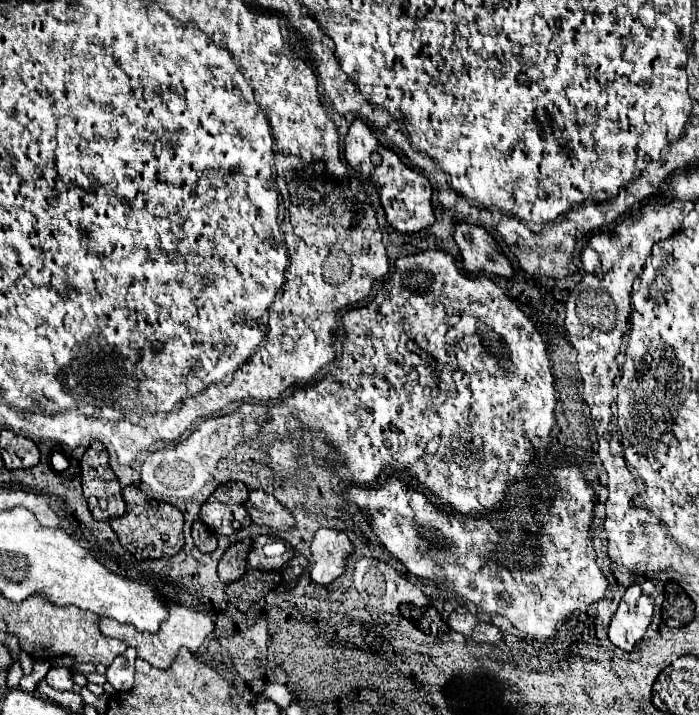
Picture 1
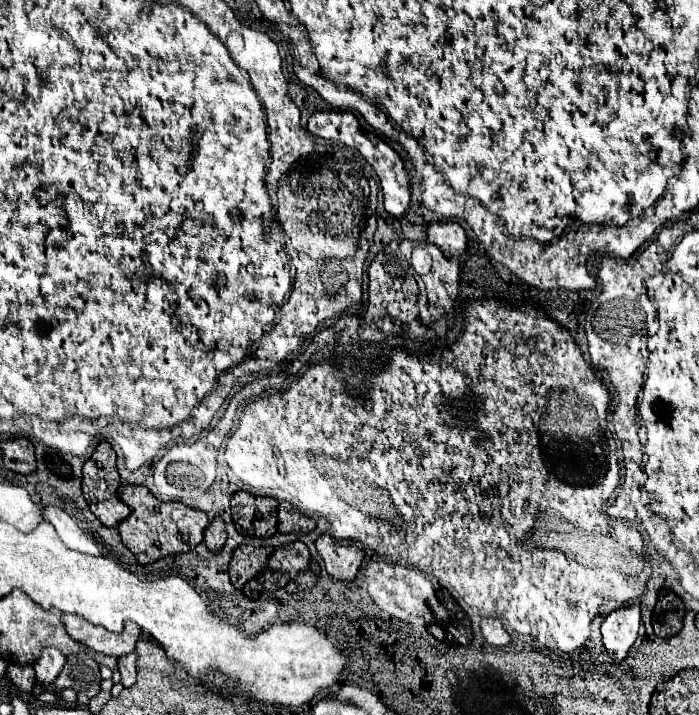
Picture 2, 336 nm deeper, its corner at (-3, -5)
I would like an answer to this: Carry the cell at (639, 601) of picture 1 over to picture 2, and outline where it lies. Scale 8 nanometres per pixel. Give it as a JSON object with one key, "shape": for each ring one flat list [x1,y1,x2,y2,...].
{"shape":[[639,605,615,609,605,617,601,625,601,635,603,635,603,645,613,661,623,661,627,657,629,647,637,639,639,623,641,623]]}

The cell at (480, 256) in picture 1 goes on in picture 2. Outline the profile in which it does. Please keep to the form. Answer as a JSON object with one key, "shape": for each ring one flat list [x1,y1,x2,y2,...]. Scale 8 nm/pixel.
{"shape":[[429,223,427,243,437,245,445,257,455,257,465,251,467,235,459,223]]}

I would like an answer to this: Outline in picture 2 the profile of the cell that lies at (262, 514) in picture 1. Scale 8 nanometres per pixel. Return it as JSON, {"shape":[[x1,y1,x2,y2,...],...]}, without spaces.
{"shape":[[281,503,277,517,281,533,309,533,315,529,315,519,305,517,297,507,291,507,291,503]]}

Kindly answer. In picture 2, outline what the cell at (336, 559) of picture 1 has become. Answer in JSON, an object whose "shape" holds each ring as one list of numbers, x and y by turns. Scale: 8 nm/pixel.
{"shape":[[327,533,319,535,315,541,319,555,325,561,325,569,333,579,349,581,357,577,359,567,363,565,365,553,357,545,339,545]]}

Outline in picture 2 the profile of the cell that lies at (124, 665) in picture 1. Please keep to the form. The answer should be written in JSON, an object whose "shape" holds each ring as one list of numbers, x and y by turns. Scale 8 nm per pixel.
{"shape":[[135,651,117,659,119,661,119,673,121,673,123,687,131,687,135,683,135,659,137,659]]}

